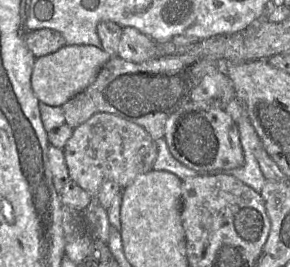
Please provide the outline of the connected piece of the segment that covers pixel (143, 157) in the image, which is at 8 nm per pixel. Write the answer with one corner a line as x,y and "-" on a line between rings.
101,112
73,129
63,152
70,179
95,198
105,180
115,181
122,192
139,175
151,171
157,157
157,146
143,127

